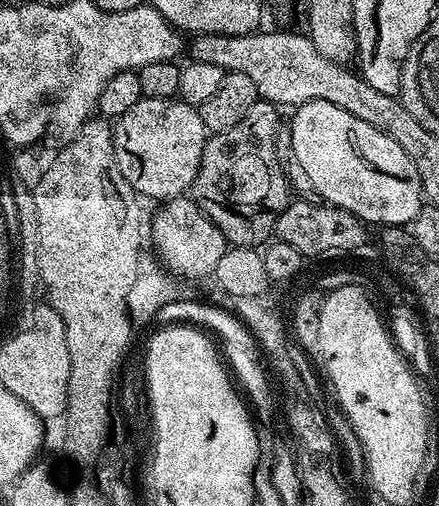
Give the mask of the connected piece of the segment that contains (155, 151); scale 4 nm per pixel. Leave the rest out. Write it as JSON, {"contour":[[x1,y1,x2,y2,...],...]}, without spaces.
{"contour":[[142,96,113,123,113,147,119,172,142,199,180,198,192,187,203,160,207,131,198,107,180,98,146,98]]}

